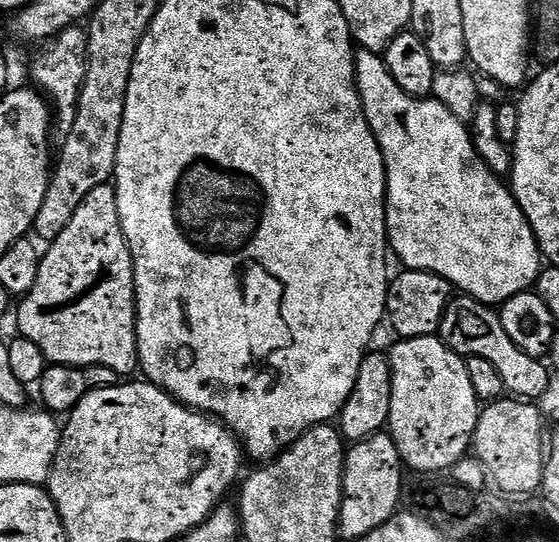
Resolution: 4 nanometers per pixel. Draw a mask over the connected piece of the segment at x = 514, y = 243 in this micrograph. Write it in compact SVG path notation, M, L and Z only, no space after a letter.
M363 49L356 51L356 88L360 94L368 124L378 141L380 152L384 158L384 168L388 178L386 225L388 226L388 246L391 254L395 258L397 255L404 262L403 266L407 270L434 273L451 283L457 292L477 299L479 303L499 305L518 293L533 290L542 270L542 256L540 247L536 243L536 235L532 231L530 221L526 221L518 201L513 197L511 186L506 185L505 180L501 176L495 175L486 165L486 161L482 161L482 157L476 155L476 150L472 144L472 133L466 123L456 117L446 105L440 103L436 98L415 99L406 93L402 93L402 89L398 89L398 81L394 81L394 77L390 77L383 58L375 51Z

